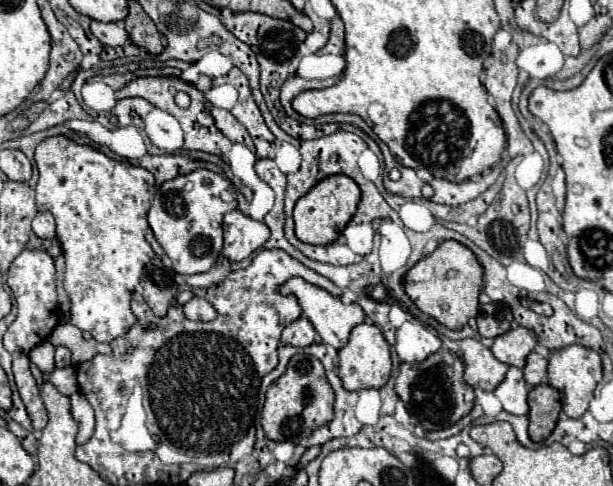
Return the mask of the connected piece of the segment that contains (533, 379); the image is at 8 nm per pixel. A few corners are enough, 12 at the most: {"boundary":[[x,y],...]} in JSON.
{"boundary":[[530,353],[524,365],[528,385],[546,379],[548,359]]}

